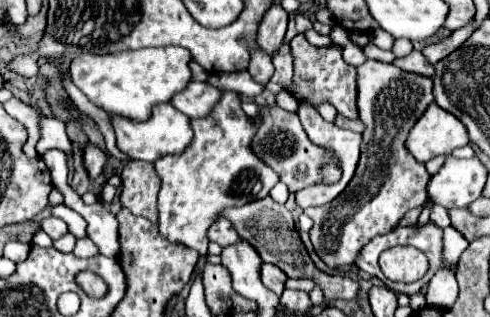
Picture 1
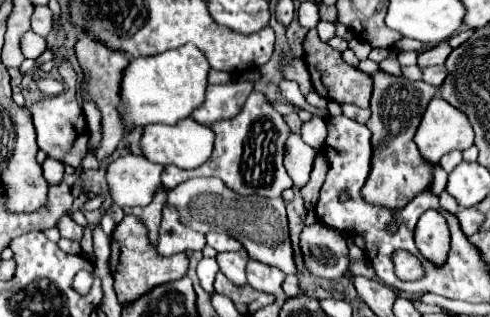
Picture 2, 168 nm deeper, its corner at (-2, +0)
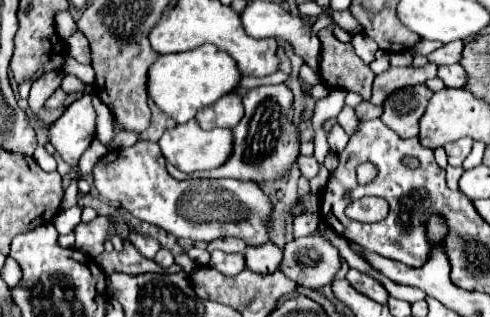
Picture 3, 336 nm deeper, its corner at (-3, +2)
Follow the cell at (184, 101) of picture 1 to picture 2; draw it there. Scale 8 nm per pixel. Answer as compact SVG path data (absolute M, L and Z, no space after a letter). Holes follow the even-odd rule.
M229 82L223 86L209 86L203 106L193 112L193 120L211 126L213 122L229 120L241 112L247 96L251 94L251 82Z

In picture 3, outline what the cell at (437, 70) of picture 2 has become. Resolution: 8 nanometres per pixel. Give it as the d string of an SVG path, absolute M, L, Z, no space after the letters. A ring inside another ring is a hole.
M460 64L452 66L438 66L438 78L450 88L462 88L466 82L466 72Z

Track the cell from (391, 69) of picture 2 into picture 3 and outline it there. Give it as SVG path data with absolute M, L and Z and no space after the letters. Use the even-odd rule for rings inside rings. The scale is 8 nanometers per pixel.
M428 62L422 68L416 66L390 66L386 72L378 74L374 78L374 88L372 88L372 98L370 102L376 106L382 106L386 96L398 88L412 86L412 84L422 84L428 78L436 76L436 64Z

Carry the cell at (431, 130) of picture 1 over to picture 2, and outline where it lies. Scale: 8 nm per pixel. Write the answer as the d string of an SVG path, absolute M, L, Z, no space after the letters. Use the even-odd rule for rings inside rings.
M439 94L429 102L421 126L415 134L419 152L429 162L439 162L451 150L465 150L473 146L473 126L461 110L449 106Z

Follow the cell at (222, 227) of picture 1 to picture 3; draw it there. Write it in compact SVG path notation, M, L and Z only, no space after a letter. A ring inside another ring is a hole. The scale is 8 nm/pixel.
M218 238L208 242L208 252L214 250L224 250L224 252L244 252L246 250L246 242L238 240L238 238Z

